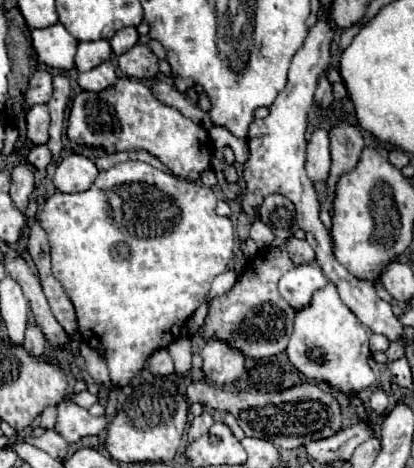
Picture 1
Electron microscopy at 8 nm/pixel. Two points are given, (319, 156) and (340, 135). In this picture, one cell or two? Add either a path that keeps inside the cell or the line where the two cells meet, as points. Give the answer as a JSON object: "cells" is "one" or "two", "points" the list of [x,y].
{"cells":"two","points":[[326,181],[330,174],[330,165],[332,162],[330,157],[330,138],[328,133]]}

